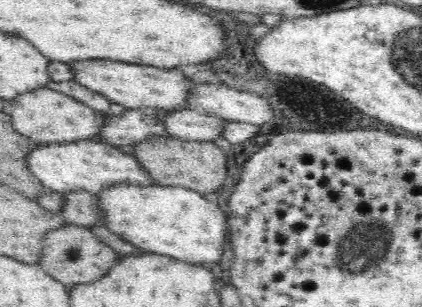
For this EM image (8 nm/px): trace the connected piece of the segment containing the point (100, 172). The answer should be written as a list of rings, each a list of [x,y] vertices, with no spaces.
[[[79,142],[67,145],[47,145],[43,144],[38,150],[30,155],[31,169],[38,175],[38,178],[53,191],[66,194],[87,193],[93,194],[101,199],[102,195],[109,189],[115,189],[117,186],[137,186],[151,187],[157,186],[156,179],[147,171],[144,165],[135,155],[129,155],[121,151],[119,146],[111,145],[104,142],[91,143]]]

